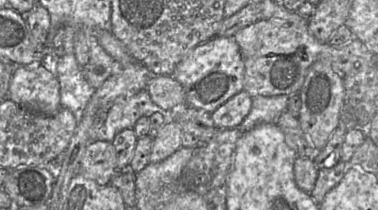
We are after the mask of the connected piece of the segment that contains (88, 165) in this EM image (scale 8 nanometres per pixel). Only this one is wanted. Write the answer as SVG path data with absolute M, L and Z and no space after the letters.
M89 142L80 160L78 173L94 180L99 185L108 185L111 178L118 173L112 143Z

